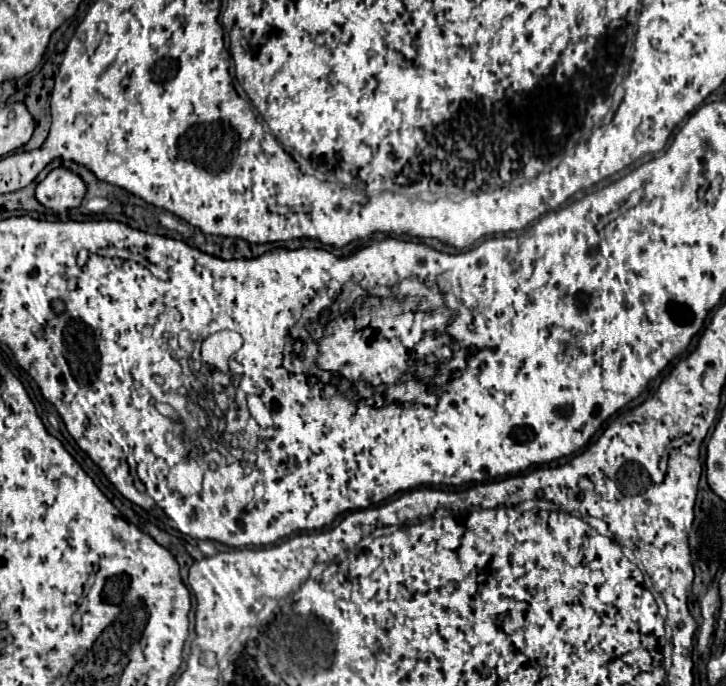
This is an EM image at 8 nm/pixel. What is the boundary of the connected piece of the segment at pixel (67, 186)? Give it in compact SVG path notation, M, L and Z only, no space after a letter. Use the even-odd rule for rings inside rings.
M54 168L36 186L36 200L56 214L78 208L84 200L84 194L86 186L82 178L66 168Z

